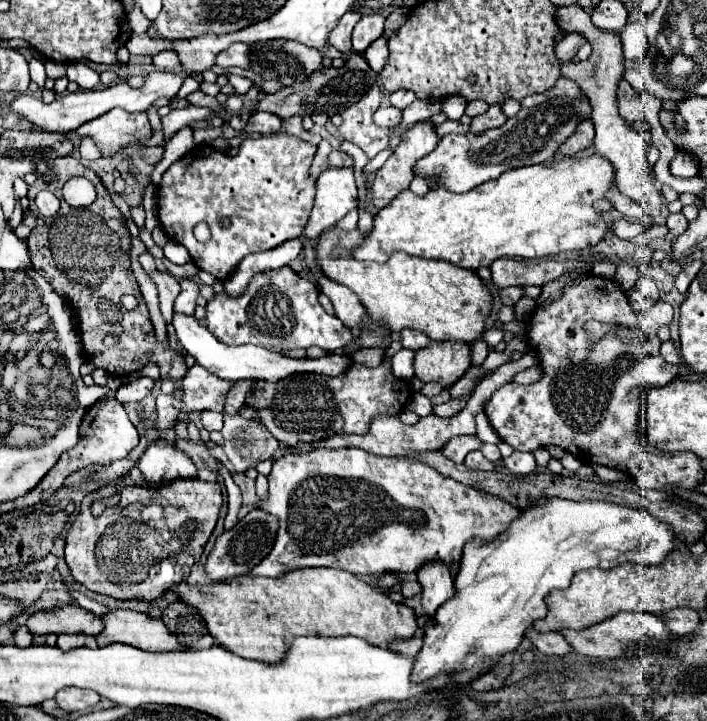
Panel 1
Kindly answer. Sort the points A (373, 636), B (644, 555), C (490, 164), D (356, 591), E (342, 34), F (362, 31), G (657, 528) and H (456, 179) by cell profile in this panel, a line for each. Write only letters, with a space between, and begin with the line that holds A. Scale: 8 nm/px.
A D
B G
C H
E
F

